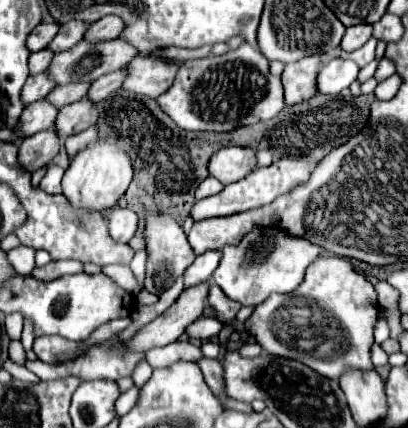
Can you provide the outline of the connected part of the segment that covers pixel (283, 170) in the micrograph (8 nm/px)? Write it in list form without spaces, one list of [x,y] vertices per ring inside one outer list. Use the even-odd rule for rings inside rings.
[[[281,158],[267,168],[253,170],[253,174],[249,174],[247,178],[235,184],[227,184],[219,194],[195,202],[195,206],[191,208],[191,216],[193,220],[203,220],[203,218],[213,218],[213,216],[231,216],[231,214],[239,214],[245,210],[255,210],[259,206],[267,206],[279,194],[289,194],[291,190],[295,190],[295,186],[301,186],[303,182],[307,182],[313,168],[315,164],[305,158]]]

